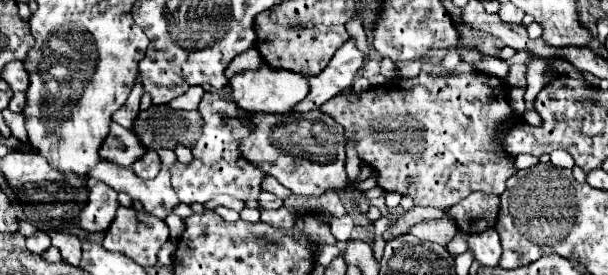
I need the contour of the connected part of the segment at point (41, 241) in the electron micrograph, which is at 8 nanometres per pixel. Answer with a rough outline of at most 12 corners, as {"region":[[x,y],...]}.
{"region":[[47,234],[27,238],[27,248],[35,254],[43,254],[51,246]]}

